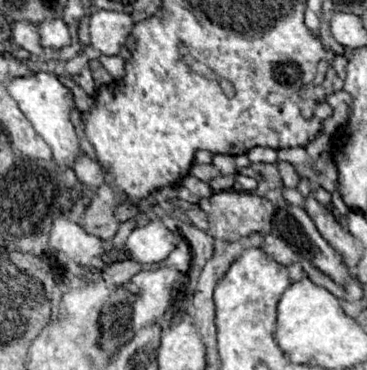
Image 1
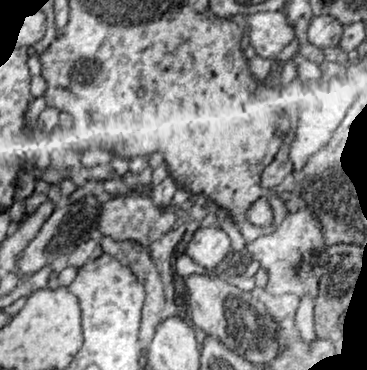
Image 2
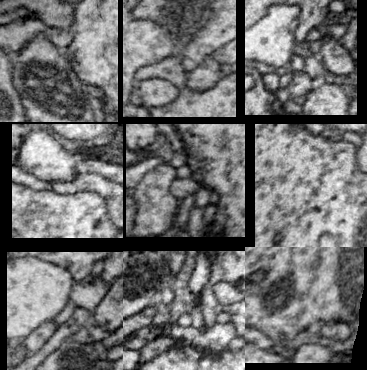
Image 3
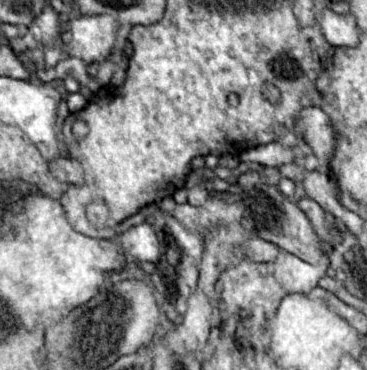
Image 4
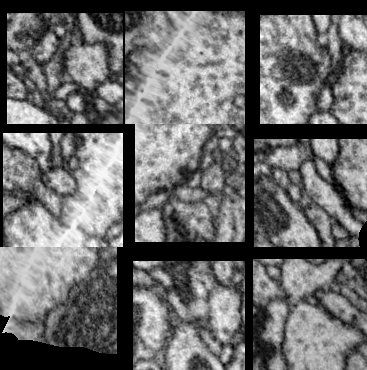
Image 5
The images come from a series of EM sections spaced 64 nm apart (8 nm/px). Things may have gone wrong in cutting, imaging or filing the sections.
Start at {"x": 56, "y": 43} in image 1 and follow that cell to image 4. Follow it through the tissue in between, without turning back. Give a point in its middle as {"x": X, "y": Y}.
{"x": 42, "y": 30}

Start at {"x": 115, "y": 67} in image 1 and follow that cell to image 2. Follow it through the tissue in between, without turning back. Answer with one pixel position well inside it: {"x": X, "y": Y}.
{"x": 259, "y": 67}

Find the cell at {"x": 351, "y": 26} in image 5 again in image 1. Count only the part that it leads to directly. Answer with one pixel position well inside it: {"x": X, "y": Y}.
{"x": 348, "y": 29}

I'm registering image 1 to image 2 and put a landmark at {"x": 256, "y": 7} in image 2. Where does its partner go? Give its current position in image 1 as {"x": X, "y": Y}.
{"x": 116, "y": 7}

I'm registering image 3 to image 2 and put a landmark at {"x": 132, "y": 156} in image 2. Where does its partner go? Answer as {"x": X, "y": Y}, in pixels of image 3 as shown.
{"x": 213, "y": 224}

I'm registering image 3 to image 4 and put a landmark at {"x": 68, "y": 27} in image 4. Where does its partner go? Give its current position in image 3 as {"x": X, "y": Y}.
{"x": 338, "y": 80}

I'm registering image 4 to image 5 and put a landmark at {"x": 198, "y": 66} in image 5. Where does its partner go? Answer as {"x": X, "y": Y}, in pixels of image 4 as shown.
{"x": 189, "y": 61}

